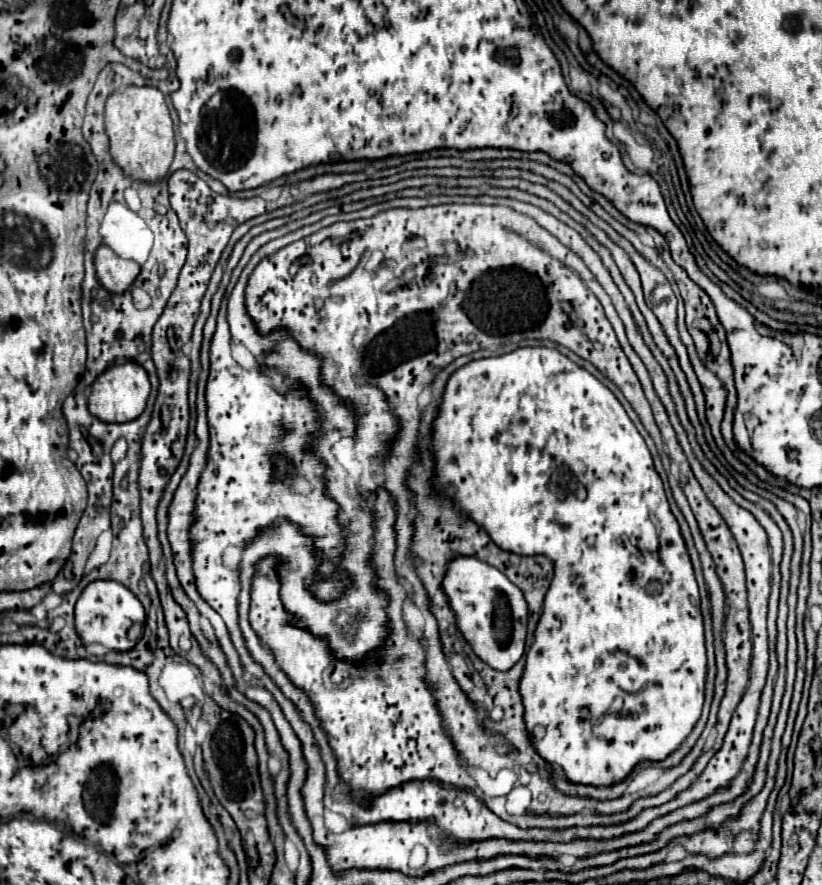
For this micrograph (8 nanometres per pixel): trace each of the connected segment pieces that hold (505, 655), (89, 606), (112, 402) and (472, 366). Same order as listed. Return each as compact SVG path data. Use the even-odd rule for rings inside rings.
M453 556L447 562L443 590L459 632L485 664L493 670L509 670L519 662L525 650L528 606L523 592L503 572L473 556Z
M113 580L91 582L75 604L75 628L85 644L99 642L109 650L127 652L133 650L135 644L141 640L143 626L145 626L145 610L141 602L123 584Z
M133 362L109 366L109 370L105 370L93 384L93 392L89 396L89 412L95 418L101 418L101 422L109 422L109 424L131 422L143 414L149 392L151 392L151 384L147 372L141 370L141 366L133 366Z
M545 346L519 348L503 356L473 360L457 368L449 376L441 396L437 418L433 420L433 426L431 426L429 448L435 456L435 470L431 478L435 492L451 498L455 506L459 508L459 512L465 514L475 524L479 524L488 535L491 530L493 532L511 530L511 538L521 538L521 552L529 552L529 554L541 552L543 556L551 558L555 564L553 582L545 596L545 606L537 624L535 642L531 644L525 656L525 670L519 682L519 692L525 706L523 718L526 729L533 730L533 726L545 728L545 738L537 742L535 746L537 754L545 758L545 762L561 766L569 782L587 784L587 786L611 786L611 784L623 782L641 762L665 760L671 752L675 752L683 744L683 740L691 734L693 726L701 718L701 710L705 702L705 678L707 678L703 616L699 610L701 602L699 602L699 590L697 590L693 566L691 566L679 524L669 508L663 482L653 468L653 460L643 436L637 432L635 424L627 416L621 402L593 374L579 368L559 350L545 348ZM615 696L621 696L621 698L633 696L631 698L633 708L629 708L631 716L615 714L611 716L613 726L609 726L609 722L605 720L601 726L593 730L593 720L607 712Z

